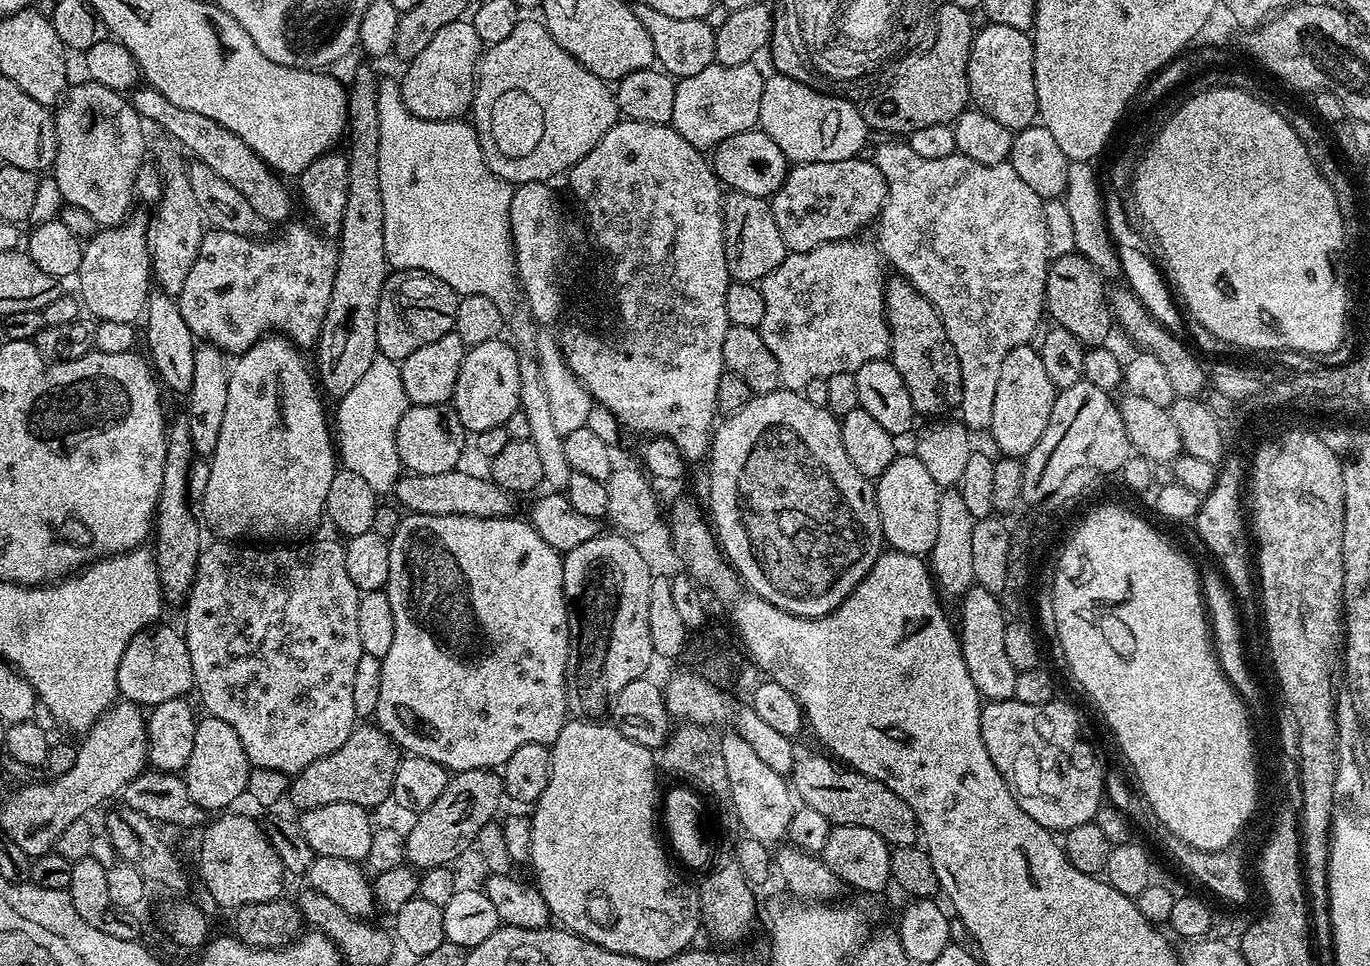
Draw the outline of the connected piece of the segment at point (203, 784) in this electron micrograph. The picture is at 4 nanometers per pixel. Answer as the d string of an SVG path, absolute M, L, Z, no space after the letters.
M205 715L197 719L194 730L194 750L190 753L190 762L182 773L184 785L188 787L188 796L199 808L224 808L232 804L248 790L248 774L250 763L242 740L230 726L230 722L222 722L222 718Z

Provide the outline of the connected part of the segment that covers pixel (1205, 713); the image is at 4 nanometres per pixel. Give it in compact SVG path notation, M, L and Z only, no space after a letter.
M1100 504L1093 512L1084 516L1084 521L1072 532L1072 537L1064 544L1060 552L1060 561L1055 561L1055 572L1051 584L1054 606L1054 619L1057 622L1055 638L1065 650L1067 671L1080 683L1080 688L1096 703L1098 711L1104 715L1106 723L1112 727L1124 756L1128 759L1131 775L1138 788L1144 791L1148 804L1157 821L1165 824L1168 831L1179 843L1202 851L1222 851L1234 844L1241 835L1240 824L1252 808L1252 756L1248 756L1248 732L1242 730L1241 708L1245 706L1239 693L1227 680L1220 669L1213 651L1213 641L1209 629L1209 617L1205 611L1204 598L1194 595L1192 572L1187 569L1193 561L1179 556L1146 521L1116 504Z

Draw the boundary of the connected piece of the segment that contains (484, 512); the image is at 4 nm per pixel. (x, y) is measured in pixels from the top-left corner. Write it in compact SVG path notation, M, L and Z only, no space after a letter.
M453 470L446 474L401 475L394 489L394 500L401 509L409 513L498 518L499 516L511 517L515 513L512 511L516 508L517 497L502 486L496 485L491 479L472 478Z

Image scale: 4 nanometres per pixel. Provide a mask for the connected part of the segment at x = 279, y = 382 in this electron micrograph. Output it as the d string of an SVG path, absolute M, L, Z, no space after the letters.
M268 334L253 348L239 353L237 360L240 361L231 365L226 415L222 417L218 446L211 454L212 465L204 484L202 520L207 531L209 528L213 532L213 537L229 542L244 538L240 536L257 536L260 542L288 542L293 538L307 537L307 532L319 520L325 519L326 493L338 471L338 452L334 447L329 417L328 420L324 417L317 377L300 356L303 356L301 349L287 336Z

